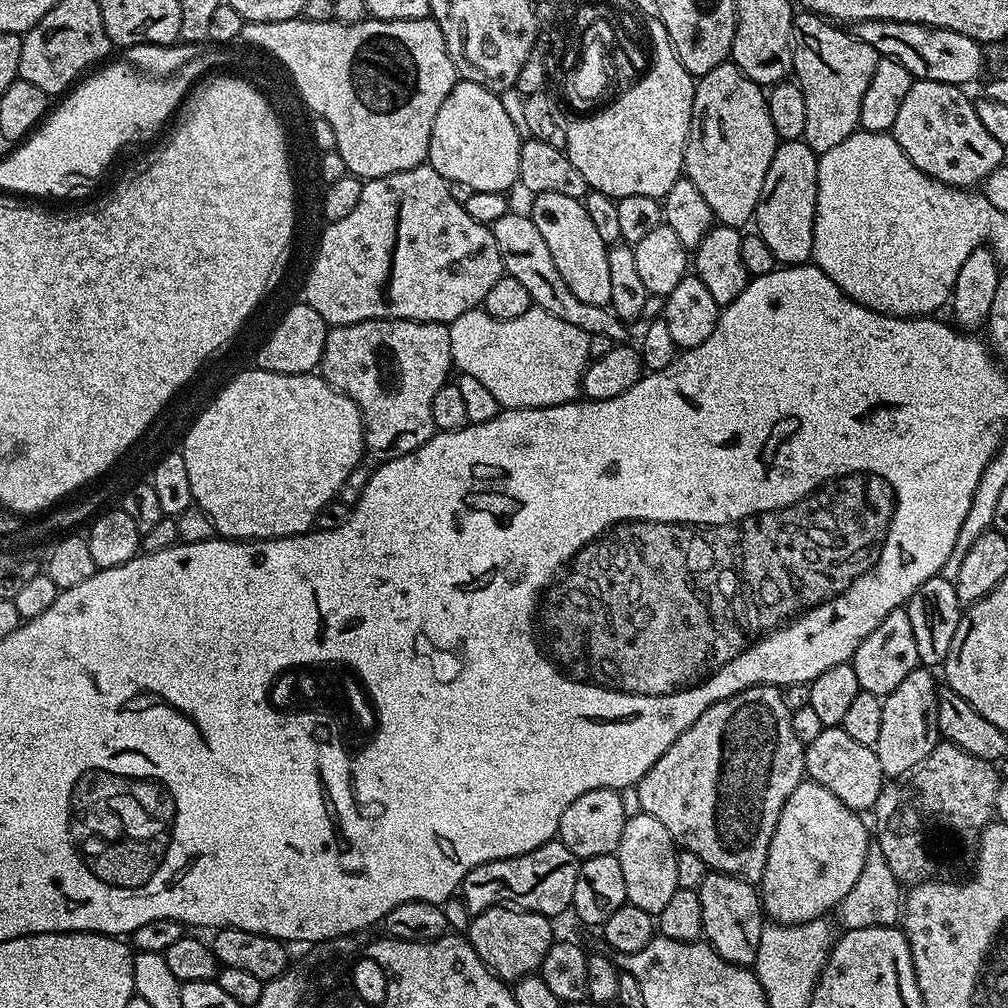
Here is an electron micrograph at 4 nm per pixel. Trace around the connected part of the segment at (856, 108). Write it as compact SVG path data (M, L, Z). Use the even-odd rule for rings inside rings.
M807 10L797 11L792 18L792 72L802 90L802 98L806 98L806 130L802 139L817 154L834 150L838 142L846 142L850 134L858 131L862 97L866 94L866 89L870 87L870 78L874 78L874 70L881 60L874 46L866 46L866 42L853 36L851 31L844 29L843 32L840 28L843 27Z

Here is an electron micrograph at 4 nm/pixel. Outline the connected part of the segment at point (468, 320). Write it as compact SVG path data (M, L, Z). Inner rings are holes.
M535 306L528 307L518 318L499 320L483 307L471 308L466 314L448 325L450 330L450 354L452 363L463 375L478 378L490 394L505 408L549 408L559 404L571 404L581 395L584 370L590 363L589 335L560 318Z

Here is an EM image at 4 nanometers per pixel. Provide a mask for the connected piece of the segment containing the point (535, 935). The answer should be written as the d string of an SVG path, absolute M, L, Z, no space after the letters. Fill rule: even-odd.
M497 906L475 913L469 922L466 938L474 946L478 958L505 982L521 980L523 976L539 973L542 958L550 950L554 933L553 921L537 912L526 912L511 906Z

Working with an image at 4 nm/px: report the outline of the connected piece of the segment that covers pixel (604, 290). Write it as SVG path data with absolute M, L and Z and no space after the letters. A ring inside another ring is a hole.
M538 194L532 196L530 202L531 218L535 226L538 226L563 281L574 292L575 297L594 306L611 305L609 245L602 242L602 237L594 227L594 222L590 222L590 214L586 214L583 203L574 198L566 198L566 194Z

